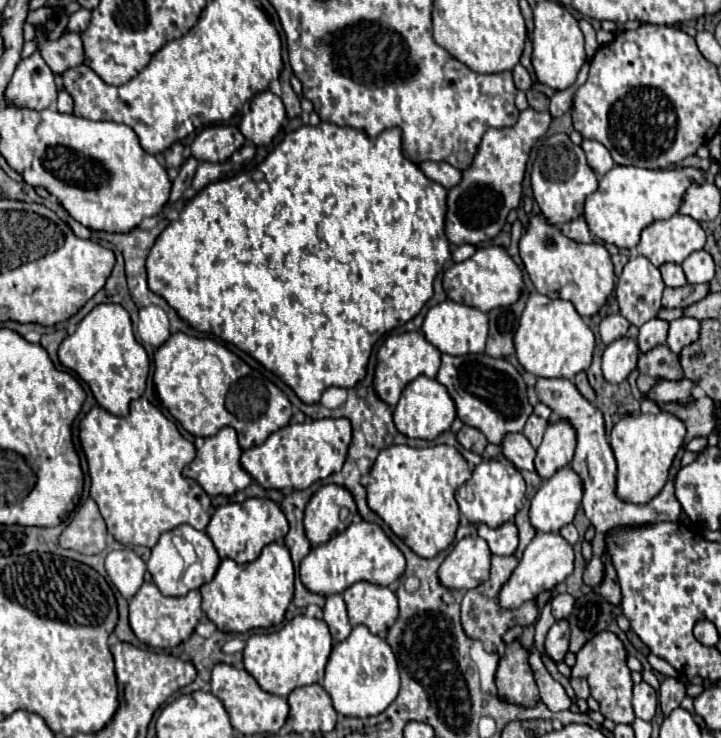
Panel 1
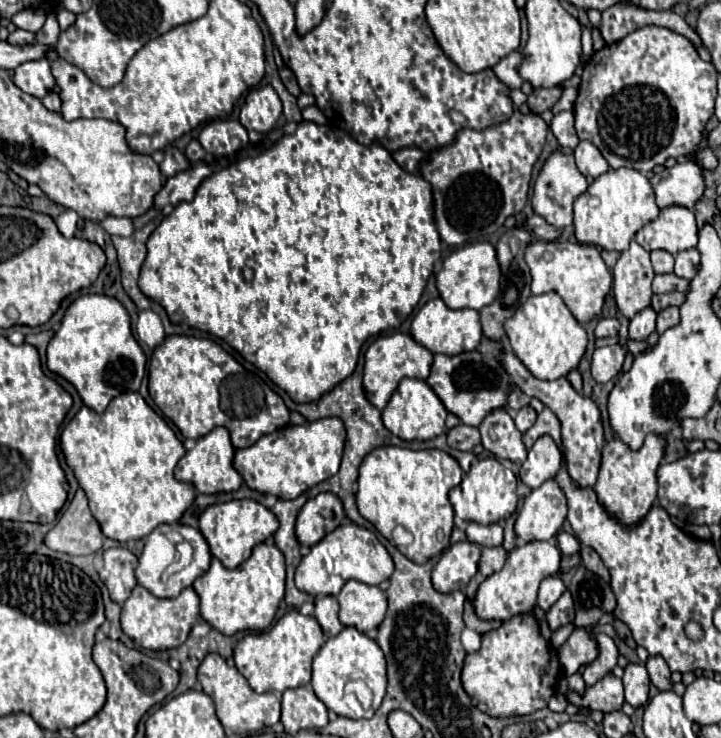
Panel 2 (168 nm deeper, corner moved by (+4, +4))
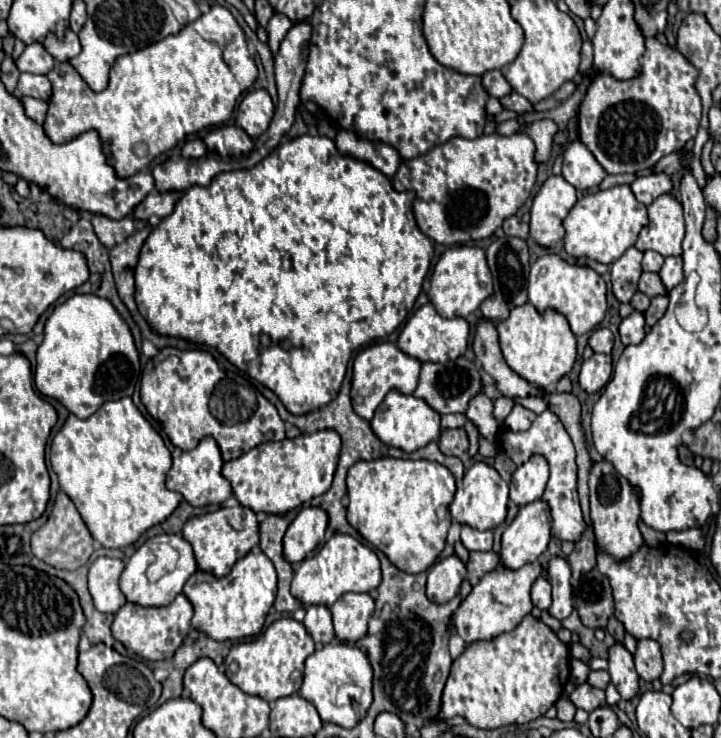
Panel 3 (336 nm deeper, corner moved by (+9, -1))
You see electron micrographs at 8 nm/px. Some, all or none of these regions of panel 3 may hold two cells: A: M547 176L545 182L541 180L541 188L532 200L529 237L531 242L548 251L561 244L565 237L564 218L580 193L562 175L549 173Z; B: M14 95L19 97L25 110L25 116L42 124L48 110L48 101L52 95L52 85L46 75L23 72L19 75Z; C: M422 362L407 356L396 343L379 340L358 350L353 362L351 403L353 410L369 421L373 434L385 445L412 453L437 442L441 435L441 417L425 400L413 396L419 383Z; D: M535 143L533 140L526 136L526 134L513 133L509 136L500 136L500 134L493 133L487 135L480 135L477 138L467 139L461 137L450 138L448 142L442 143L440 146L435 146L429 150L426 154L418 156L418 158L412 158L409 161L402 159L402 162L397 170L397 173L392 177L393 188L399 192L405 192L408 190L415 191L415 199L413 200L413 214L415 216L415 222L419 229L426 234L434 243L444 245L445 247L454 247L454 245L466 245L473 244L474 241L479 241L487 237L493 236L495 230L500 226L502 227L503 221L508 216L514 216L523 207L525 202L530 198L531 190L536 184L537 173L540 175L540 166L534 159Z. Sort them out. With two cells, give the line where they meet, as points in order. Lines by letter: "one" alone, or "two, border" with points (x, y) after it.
A: one
B: two, border (19, 97), (29, 95), (47, 101)
C: two, border (412, 395), (392, 389), (378, 404), (369, 421)
D: one

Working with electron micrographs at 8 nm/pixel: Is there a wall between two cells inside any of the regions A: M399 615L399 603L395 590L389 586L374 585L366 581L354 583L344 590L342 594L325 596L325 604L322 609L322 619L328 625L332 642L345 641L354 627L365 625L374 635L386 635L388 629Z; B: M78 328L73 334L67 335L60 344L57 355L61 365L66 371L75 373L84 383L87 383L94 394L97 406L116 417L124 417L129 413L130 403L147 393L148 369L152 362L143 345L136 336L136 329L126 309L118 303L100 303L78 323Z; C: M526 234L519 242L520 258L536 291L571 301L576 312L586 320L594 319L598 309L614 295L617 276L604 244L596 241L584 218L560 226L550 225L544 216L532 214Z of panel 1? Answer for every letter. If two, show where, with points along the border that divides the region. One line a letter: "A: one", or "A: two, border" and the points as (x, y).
A: two, border (342, 594), (341, 597), (346, 607), (348, 622), (353, 627)
B: one
C: two, border (559, 226), (558, 228), (571, 240), (579, 243), (595, 241)

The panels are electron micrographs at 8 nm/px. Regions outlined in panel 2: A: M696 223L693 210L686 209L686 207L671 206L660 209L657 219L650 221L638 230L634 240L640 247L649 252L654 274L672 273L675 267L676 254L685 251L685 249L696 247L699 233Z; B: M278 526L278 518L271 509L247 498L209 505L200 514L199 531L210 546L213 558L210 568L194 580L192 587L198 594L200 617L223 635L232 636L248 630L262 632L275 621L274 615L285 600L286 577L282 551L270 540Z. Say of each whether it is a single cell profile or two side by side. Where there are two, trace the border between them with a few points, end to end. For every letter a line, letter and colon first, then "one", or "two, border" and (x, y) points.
A: two, border (649, 252), (662, 249), (667, 250), (674, 256)
B: two, border (270, 540), (259, 542), (250, 555), (233, 568), (228, 568), (217, 558), (213, 558)

